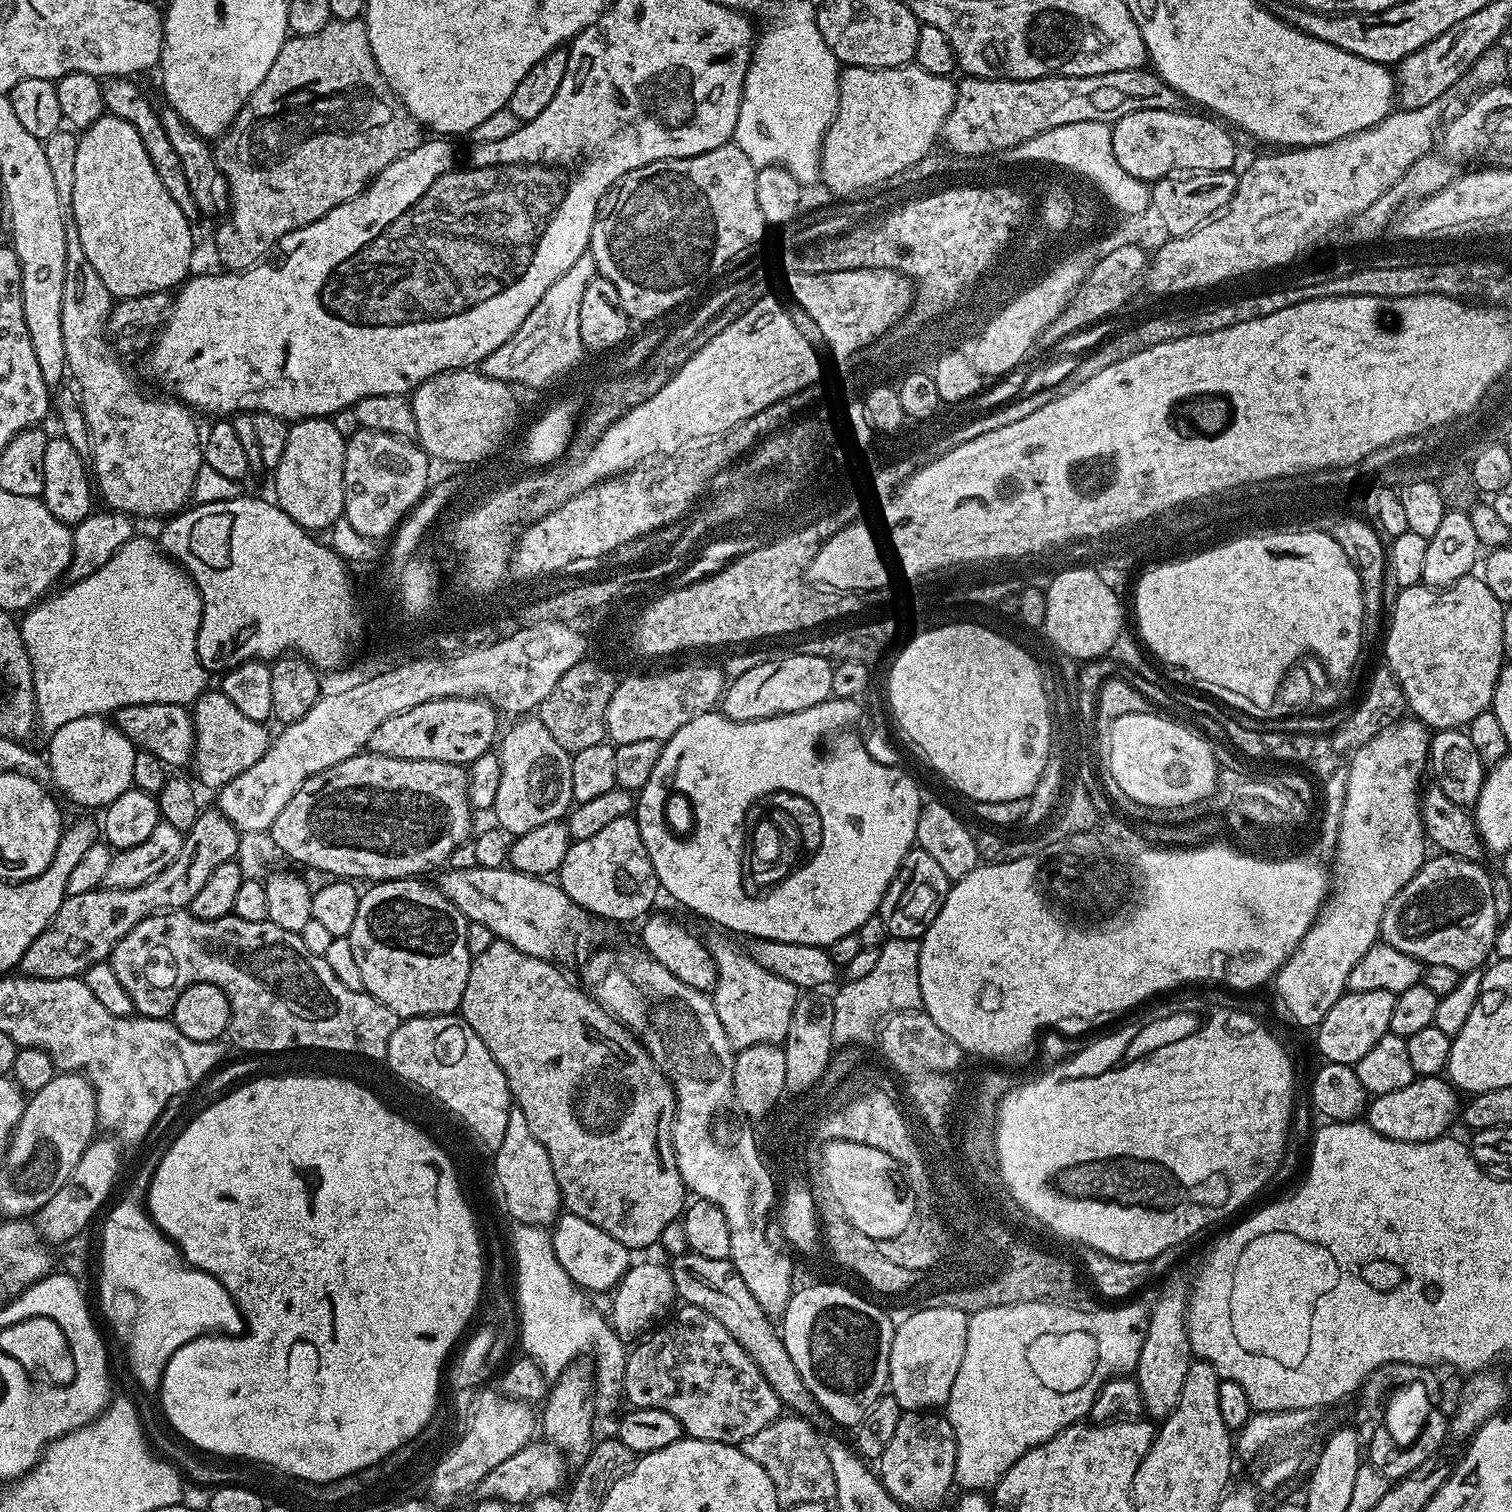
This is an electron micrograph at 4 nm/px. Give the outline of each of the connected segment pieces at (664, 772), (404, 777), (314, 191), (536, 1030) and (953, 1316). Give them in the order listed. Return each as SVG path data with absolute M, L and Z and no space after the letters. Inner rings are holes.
M830 698L826 702L818 702L818 706L810 706L810 710L798 710L794 714L782 714L781 716L775 716L774 718L762 718L761 720L755 720L754 722L736 722L735 720L730 719L729 716L724 715L723 711L713 710L710 712L703 712L702 714L698 714L698 718L690 718L690 722L686 722L686 726L682 726L682 730L678 730L676 733L674 733L674 735L670 737L669 740L663 741L658 762L654 762L654 771L652 771L652 773L650 774L650 778L646 782L646 786L642 786L640 788L638 795L635 797L634 800L634 819L636 821L636 825L638 826L638 834L642 834L642 846L646 846L646 854L650 854L650 862L654 866L654 874L658 878L661 889L663 889L665 893L668 891L669 894L672 895L673 898L676 899L682 907L689 908L690 911L697 912L698 915L705 916L705 918L708 920L713 920L713 922L716 923L718 927L720 927L717 929L723 930L725 933L728 934L736 934L732 932L741 932L742 935L748 936L747 938L755 938L757 940L794 942L795 944L805 944L806 946L814 946L815 948L827 949L828 945L833 944L834 942L838 942L838 938L846 938L846 934L859 933L862 922L866 922L866 918L870 918L871 916L877 915L877 913L879 913L880 904L884 901L884 895L886 894L886 890L890 886L890 882L898 874L898 870L902 866L902 862L906 858L906 854L908 853L908 851L912 849L912 847L916 844L918 818L920 817L920 809L922 807L922 799L920 800L920 788L918 785L915 784L914 781L911 780L910 777L907 776L906 773L903 772L903 767L892 767L890 765L882 765L880 762L876 762L874 758L870 758L870 754L859 748L857 743L850 742L849 737L843 737L842 739L840 739L840 741L838 742L838 746L834 746L834 754L830 758L822 759L816 756L816 753L814 751L816 739L820 739L820 736L830 734L830 730L837 731L838 726L846 718L856 717L859 708L860 706L857 704L856 700L837 700L835 698ZM672 792L682 793L693 804L693 813L696 816L696 822L691 830L691 833L688 835L677 835L675 832L673 832L671 826L667 824L667 820L664 817L664 803ZM771 792L793 792L793 794L796 796L805 796L805 798L808 799L814 807L816 807L816 812L818 815L820 815L820 845L817 846L816 853L814 853L813 856L810 857L809 860L801 866L801 868L799 865L799 867L797 867L795 870L789 872L786 879L781 880L780 883L775 885L775 887L773 887L771 890L765 891L768 892L765 894L765 896L748 896L747 890L744 889L744 880L746 884L746 821L749 819L750 813L753 811L753 809L751 810L752 803L754 803L755 800L759 798L759 796L768 796L771 794Z
M365 750L302 782L294 798L282 806L282 814L274 818L270 835L281 857L289 856L308 868L329 872L329 877L351 878L356 882L403 880L447 865L452 851L473 835L472 815L474 809L468 802L468 773L461 765L403 760Z
M363 19L332 20L322 30L318 30L318 34L292 36L285 40L282 50L278 50L278 58L274 58L274 66L266 70L266 78L262 78L262 86L258 86L258 90L250 94L250 98L242 106L242 110L234 118L227 132L214 144L216 166L228 184L228 208L230 213L232 212L232 220L226 221L216 232L216 256L224 263L221 265L233 272L242 272L261 259L260 252L266 251L271 244L273 247L286 234L310 222L318 222L318 218L330 214L334 206L342 206L342 202L354 199L375 180L379 172L386 170L386 166L390 166L390 162L402 158L421 144L420 132L422 133L422 125L411 116L408 108L396 97L392 87L378 70L378 62L374 62L374 54L370 50L368 26Z
M493 939L492 944L482 954L472 958L470 974L466 978L466 990L462 994L462 1002L458 1009L459 1015L486 1042L494 1062L506 1074L506 1082L510 1086L510 1094L515 1107L526 1114L526 1126L530 1126L530 1134L542 1142L546 1154L550 1154L550 1166L554 1166L554 1178L558 1178L560 1187L560 1198L563 1207L571 1215L578 1218L586 1218L598 1230L606 1230L610 1238L618 1238L622 1246L630 1250L636 1248L648 1248L655 1245L660 1239L662 1230L670 1226L670 1222L681 1219L686 1207L686 1189L682 1178L679 1176L676 1165L676 1154L672 1146L672 1121L676 1114L676 1093L668 1082L667 1076L657 1068L656 1063L650 1058L650 1054L644 1049L644 1045L616 1020L598 1003L592 999L587 991L575 988L558 969L555 968L552 960L543 960L530 954L522 954L514 946L507 944L505 940Z
M918 1308L896 1327L891 1343L889 1389L901 1411L934 1410L947 1405L950 1388L965 1358L969 1315L954 1308Z

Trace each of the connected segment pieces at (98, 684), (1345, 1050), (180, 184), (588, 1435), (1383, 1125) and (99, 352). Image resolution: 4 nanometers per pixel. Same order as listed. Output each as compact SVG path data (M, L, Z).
M140 534L133 535L132 539L128 540L112 555L110 562L106 562L106 566L94 570L94 574L75 581L71 586L73 588L68 588L65 592L60 593L57 591L55 594L49 595L43 602L37 603L23 617L25 620L21 619L18 624L20 636L24 640L28 657L32 663L38 724L39 727L45 728L45 733L51 734L58 731L62 726L66 726L66 722L74 722L74 718L114 714L122 706L134 706L135 704L182 704L188 706L195 702L198 697L204 695L209 687L210 673L201 666L196 653L204 603L199 590L196 589L195 582L192 581L192 577L177 561L161 551L155 539L147 540Z
M1390 990L1345 992L1334 1006L1330 1006L1330 1014L1322 1018L1314 1032L1316 1048L1324 1055L1323 1059L1329 1064L1357 1064L1378 1038L1389 1035L1390 1013L1394 1010L1395 1001L1396 993Z
M112 78L103 85L104 106L107 115L122 118L126 122L130 122L130 126L134 126L134 130L138 130L138 134L142 138L142 146L146 146L146 154L150 154L150 162L154 162L154 170L158 170L158 178L161 180L162 186L166 186L166 194L170 194L170 198L174 198L174 202L178 202L178 210L182 210L184 216L195 217L197 211L194 194L190 194L190 186L186 186L186 174L182 170L182 162L178 159L178 153L175 152L170 138L166 138L166 134L162 130L157 109L155 107L152 109L148 105L147 98L136 89L136 82L132 78Z
M577 1362L571 1364L563 1374L555 1377L554 1383L547 1391L547 1397L543 1401L544 1416L539 1417L538 1428L543 1439L564 1453L567 1463L579 1466L584 1463L594 1443L592 1437L592 1419L598 1416L596 1411L596 1382L594 1368L591 1363Z
M1421 1076L1410 1082L1410 1086L1402 1086L1402 1090L1393 1090L1390 1094L1372 1096L1366 1109L1366 1122L1378 1134L1398 1142L1426 1142L1436 1140L1449 1131L1452 1123L1457 1123L1458 1113L1462 1108L1462 1100L1457 1089L1440 1076Z
M61 130L50 134L50 138L46 138L42 143L46 162L50 166L50 175L54 177L54 190L58 190L60 217L66 230L66 274L62 286L62 338L66 342L66 368L70 376L76 379L75 387L78 389L81 410L85 414L86 426L89 427L92 447L90 472L94 477L99 499L101 496L108 503L105 505L109 509L127 512L133 518L171 517L192 500L194 478L198 478L198 470L204 463L202 432L196 429L197 417L193 409L171 395L155 396L152 392L144 392L143 386L115 360L117 357L106 343L106 325L114 298L106 290L102 278L98 278L94 266L90 266L82 250L82 242L78 242L78 226L72 217L74 157L78 155L77 133Z

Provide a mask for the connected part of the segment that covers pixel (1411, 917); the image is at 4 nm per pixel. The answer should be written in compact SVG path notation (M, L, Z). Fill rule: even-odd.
M1447 854L1425 859L1418 874L1386 906L1380 940L1394 946L1394 950L1402 950L1402 954L1410 954L1424 966L1450 966L1462 974L1479 969L1489 959L1487 956L1493 955L1498 931L1491 889L1494 880L1482 865Z

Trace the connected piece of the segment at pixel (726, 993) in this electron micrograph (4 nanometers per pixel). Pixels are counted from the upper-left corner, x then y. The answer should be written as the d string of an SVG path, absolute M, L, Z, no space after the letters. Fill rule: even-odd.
M716 934L720 936L712 936L707 937L706 943L708 945L708 949L710 950L710 954L714 958L714 962L716 963L716 986L712 989L710 995L712 998L712 1004L716 1008L716 1013L718 1014L718 1022L722 1022L722 1030L726 1030L726 1034L728 1035L728 1041L732 1043L733 1049L739 1050L742 1048L749 1048L750 1046L754 1046L755 1044L775 1044L779 1045L784 1039L787 1037L787 1031L790 1027L790 1018L791 1015L794 1014L795 1004L798 999L798 990L795 986L793 986L790 982L786 982L786 978L778 978L778 974L774 974L770 970L766 970L766 966L758 966L758 962L751 954L747 951L744 952L739 948L738 945L735 944L735 939L729 938L724 934Z

